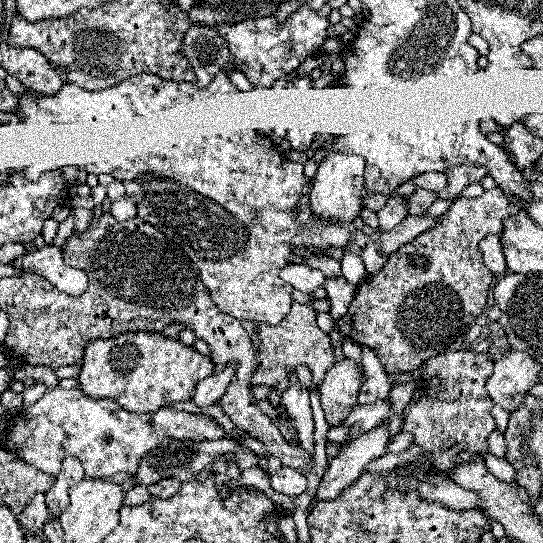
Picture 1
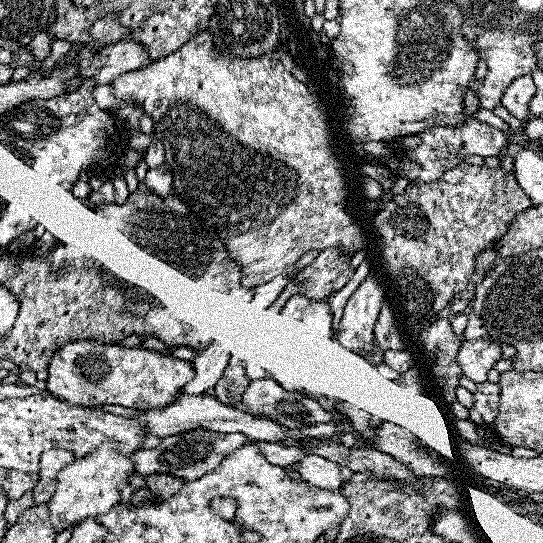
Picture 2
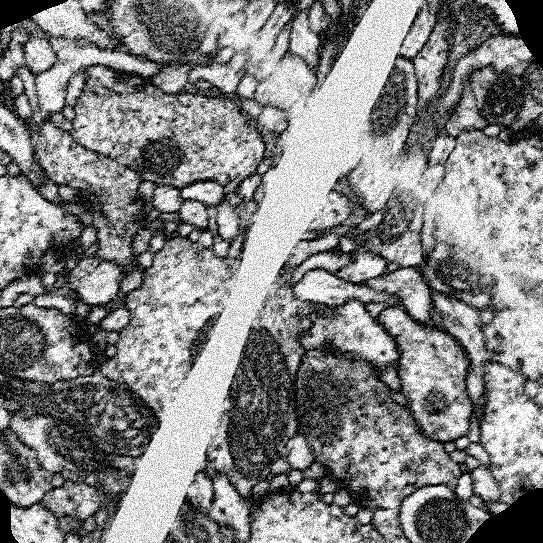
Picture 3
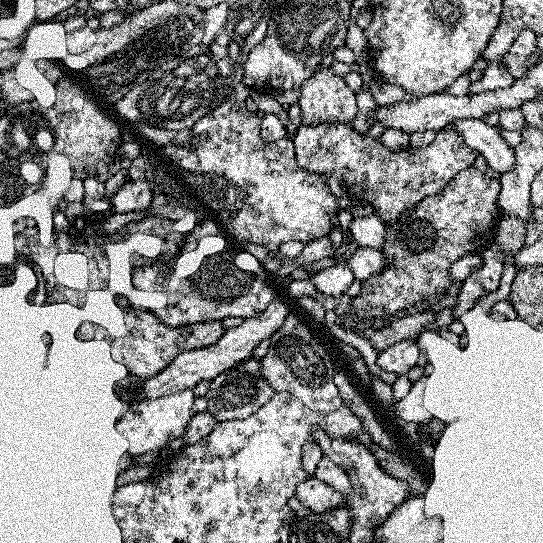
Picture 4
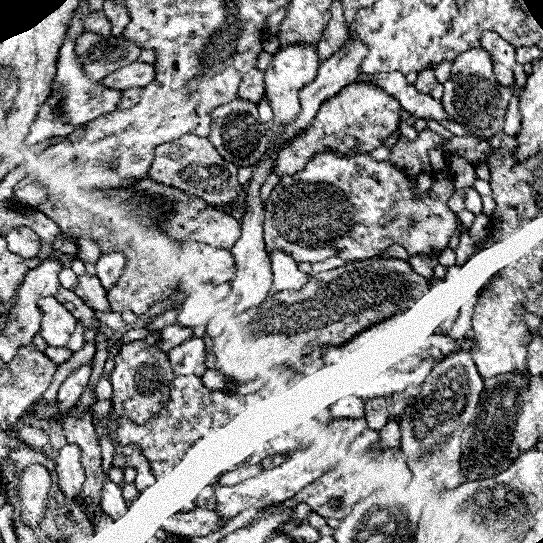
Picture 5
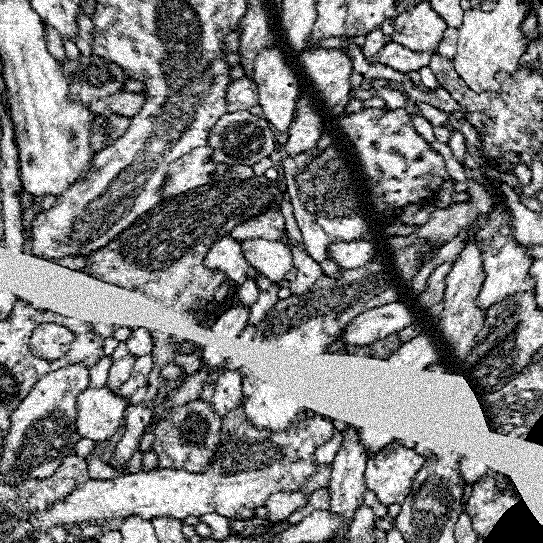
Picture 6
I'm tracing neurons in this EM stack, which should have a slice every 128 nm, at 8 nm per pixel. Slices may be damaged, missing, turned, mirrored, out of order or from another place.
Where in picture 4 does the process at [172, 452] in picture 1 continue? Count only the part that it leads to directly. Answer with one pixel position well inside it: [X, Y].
[238, 393]

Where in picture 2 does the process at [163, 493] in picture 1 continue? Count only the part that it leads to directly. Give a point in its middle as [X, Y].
[163, 486]

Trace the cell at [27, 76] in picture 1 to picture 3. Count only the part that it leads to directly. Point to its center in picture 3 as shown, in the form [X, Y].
[229, 506]

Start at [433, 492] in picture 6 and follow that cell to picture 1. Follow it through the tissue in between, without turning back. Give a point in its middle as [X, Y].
[265, 51]

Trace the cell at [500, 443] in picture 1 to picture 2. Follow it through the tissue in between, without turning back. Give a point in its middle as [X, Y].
[464, 396]

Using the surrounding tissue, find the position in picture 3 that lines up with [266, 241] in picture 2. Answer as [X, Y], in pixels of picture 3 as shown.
[297, 325]

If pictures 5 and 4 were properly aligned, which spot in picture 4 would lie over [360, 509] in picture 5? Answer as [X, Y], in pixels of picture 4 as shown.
[314, 54]

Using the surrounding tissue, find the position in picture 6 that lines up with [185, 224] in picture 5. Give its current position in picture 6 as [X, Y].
[216, 220]

